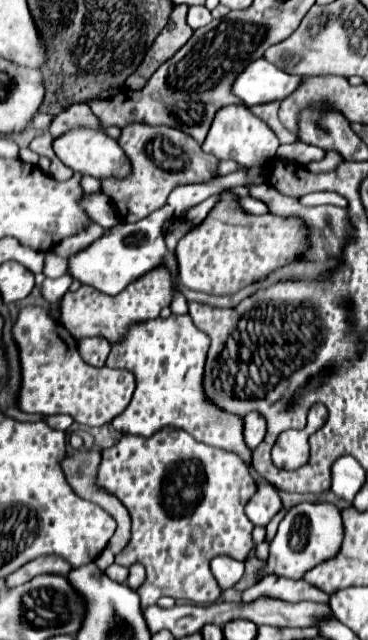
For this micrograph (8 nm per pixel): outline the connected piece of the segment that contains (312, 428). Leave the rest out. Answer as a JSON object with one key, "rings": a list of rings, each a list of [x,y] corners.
{"rings":[[[317,403],[313,405],[309,410],[307,426],[305,428],[313,434],[325,424],[327,416],[327,408],[323,404]]]}

